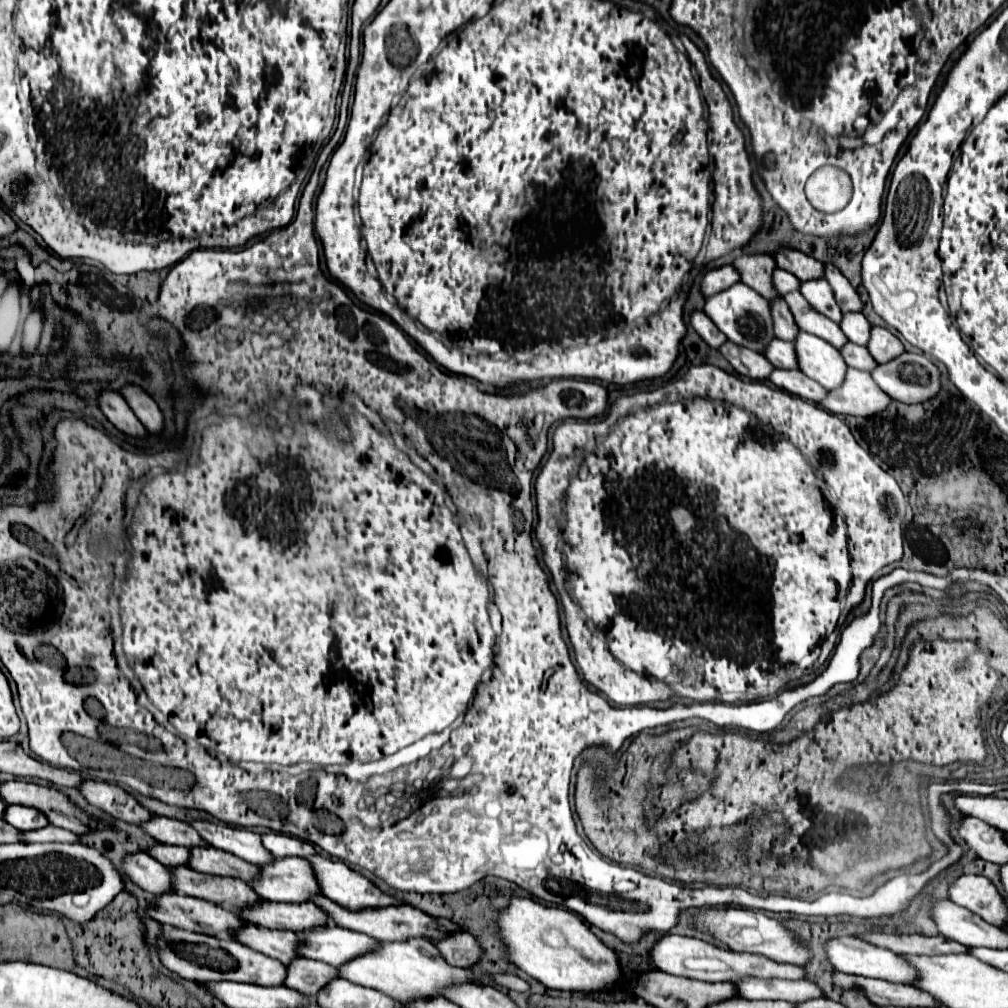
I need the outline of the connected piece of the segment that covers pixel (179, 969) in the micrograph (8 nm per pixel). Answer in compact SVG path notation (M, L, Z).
M164 926L164 934L160 938L158 954L162 964L176 972L178 976L186 980L198 980L198 982L220 982L220 980L234 980L234 982L250 982L258 986L284 986L288 968L258 950L252 950L236 940L220 940L206 934L196 934L172 926Z

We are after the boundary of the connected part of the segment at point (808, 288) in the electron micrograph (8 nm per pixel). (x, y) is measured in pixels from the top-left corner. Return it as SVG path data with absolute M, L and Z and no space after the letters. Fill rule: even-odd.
M824 278L802 282L800 292L802 292L802 296L812 304L814 310L818 310L820 314L828 316L828 318L834 320L834 322L840 322L840 320L842 320L842 310L840 310L840 306L836 304L834 292L830 290L830 284L828 284Z

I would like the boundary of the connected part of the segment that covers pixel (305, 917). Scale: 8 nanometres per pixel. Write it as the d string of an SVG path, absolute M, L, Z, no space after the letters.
M258 902L246 910L238 912L246 922L264 926L264 928L278 928L278 930L292 930L304 932L314 930L328 924L326 912L312 902L306 904L284 904L284 902Z

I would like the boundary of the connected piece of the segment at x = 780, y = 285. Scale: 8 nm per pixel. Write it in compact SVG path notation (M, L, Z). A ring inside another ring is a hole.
M776 268L776 270L774 270L774 286L776 286L776 290L784 296L784 294L788 294L788 292L798 290L800 280L798 280L794 274L790 274L790 272L786 272L786 270Z

